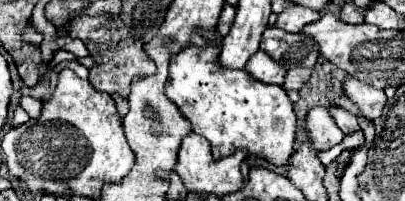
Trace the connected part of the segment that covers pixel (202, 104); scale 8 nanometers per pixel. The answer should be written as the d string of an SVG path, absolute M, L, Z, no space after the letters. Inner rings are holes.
M214 31L210 35L214 43L210 47L186 47L186 51L178 51L174 59L170 59L170 75L166 83L166 95L180 113L190 121L192 131L206 137L212 145L214 159L222 159L236 149L246 149L262 159L268 159L274 165L284 165L290 155L294 153L294 133L296 133L296 115L292 109L292 101L288 99L286 91L278 85L258 83L246 69L226 69L218 67L214 59L218 59L218 43L222 43L222 35Z

